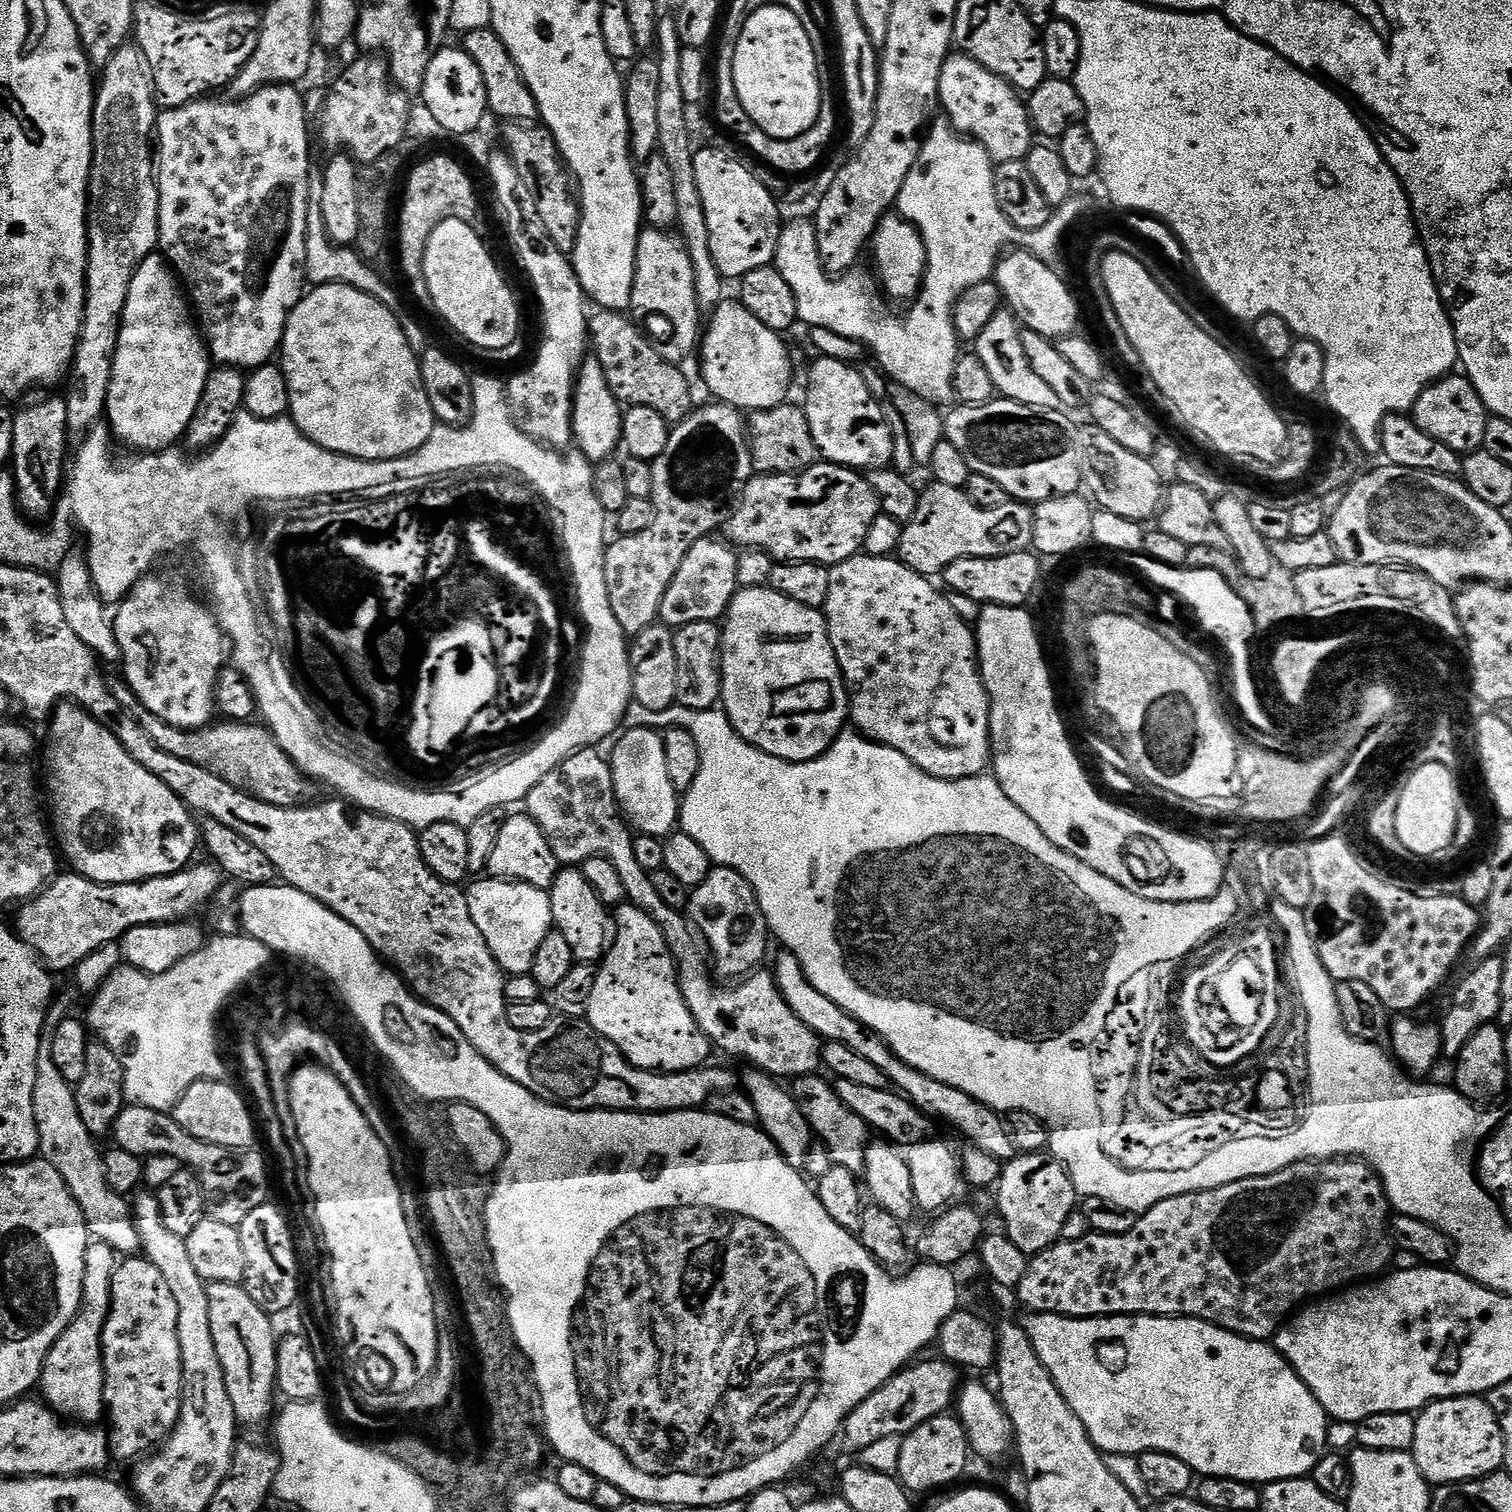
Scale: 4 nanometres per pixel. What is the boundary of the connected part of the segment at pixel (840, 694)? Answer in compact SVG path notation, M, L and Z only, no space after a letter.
M740 588L722 620L720 633L722 708L742 739L779 760L805 764L831 748L849 719L848 690L830 646L824 613L790 602L773 588Z

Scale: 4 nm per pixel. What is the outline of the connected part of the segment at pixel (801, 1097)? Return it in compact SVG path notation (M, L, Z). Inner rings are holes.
M820 1074L795 1077L790 1084L791 1094L806 1122L810 1122L813 1137L826 1146L833 1165L857 1174L863 1173L866 1149L870 1143L869 1126L838 1098L835 1087L831 1083L827 1084L822 1077Z

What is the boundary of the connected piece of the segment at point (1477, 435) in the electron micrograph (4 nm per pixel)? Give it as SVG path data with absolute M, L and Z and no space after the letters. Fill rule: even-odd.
M1449 374L1435 380L1430 387L1424 389L1410 415L1415 420L1418 430L1430 434L1430 438L1442 442L1442 446L1450 450L1467 454L1483 449L1486 422L1490 413L1478 390L1474 390L1474 386L1463 374Z

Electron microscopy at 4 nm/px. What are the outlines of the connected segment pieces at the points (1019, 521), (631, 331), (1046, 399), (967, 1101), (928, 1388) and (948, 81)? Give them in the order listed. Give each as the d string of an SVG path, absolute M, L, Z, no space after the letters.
M935 482L929 485L928 489L920 492L918 510L914 510L914 518L906 521L902 530L898 559L910 570L929 578L936 578L944 573L950 562L958 562L958 558L994 558L1027 552L1033 547L1035 518L1029 505L1023 502L1010 502L1006 506L998 506L998 510L986 510L979 508L965 489L942 486Z
M596 310L586 320L586 336L595 360L606 374L608 388L624 406L650 406L658 410L669 425L681 424L693 411L692 388L684 377L684 368L670 363L630 321L627 315L607 310Z
M1001 310L997 316L990 318L990 322L986 322L986 326L981 330L979 338L974 342L974 354L982 362L982 366L986 366L990 382L994 382L997 393L1003 399L1035 408L1059 409L1061 403L1058 394L1050 390L1048 379L1036 373L1036 368L1024 349L1024 340L1020 337L1020 332L1022 333L1020 321L1011 311Z
M780 950L776 956L776 965L771 965L770 971L786 1006L790 1006L790 1010L794 1010L794 1014L798 1014L798 1018L806 1026L810 1026L810 1030L814 1030L814 1034L818 1034L821 1041L829 1044L842 1042L842 1046L854 1050L854 1054L860 1055L861 1058L867 1058L871 1064L878 1066L878 1070L882 1070L882 1074L886 1074L889 1085L899 1095L910 1101L925 1116L929 1118L937 1116L942 1123L949 1124L956 1132L961 1132L968 1139L967 1143L971 1147L981 1148L982 1151L1001 1162L1013 1160L1017 1156L1014 1142L1010 1142L1008 1125L1002 1119L1001 1113L970 1098L962 1090L958 1090L954 1086L946 1086L946 1082L938 1082L938 1078L930 1078L930 1074L902 1062L902 1058L898 1058L898 1054L894 1054L894 1050L882 1037L877 1036L862 1022L858 1022L858 1018L854 1018L849 1012L842 1010L842 1006L830 1002L830 998L826 998L826 994L819 992L804 977L804 971L795 954L787 950Z
M936 1358L913 1363L887 1380L874 1394L867 1396L851 1414L844 1419L838 1436L838 1444L846 1451L858 1454L881 1438L905 1437L922 1422L945 1415L953 1407L962 1387L961 1369L949 1360Z
M963 54L949 55L942 66L938 104L948 115L945 116L947 123L959 135L980 143L996 164L1023 160L1032 149L1034 129L1021 93L1001 76L986 70L986 66L974 62L974 58Z

